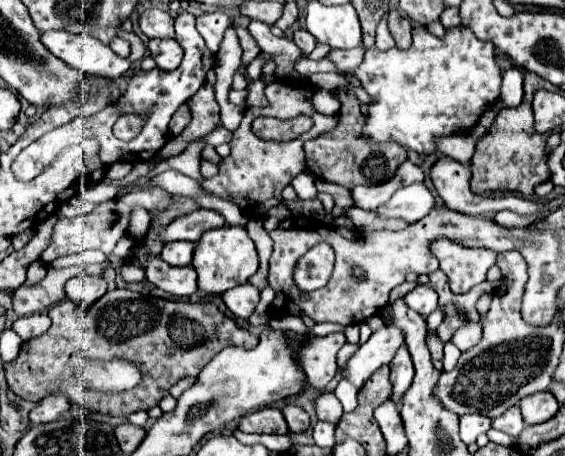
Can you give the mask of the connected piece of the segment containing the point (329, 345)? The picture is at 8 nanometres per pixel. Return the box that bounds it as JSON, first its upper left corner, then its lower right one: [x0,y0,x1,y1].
[297,332,345,392]

